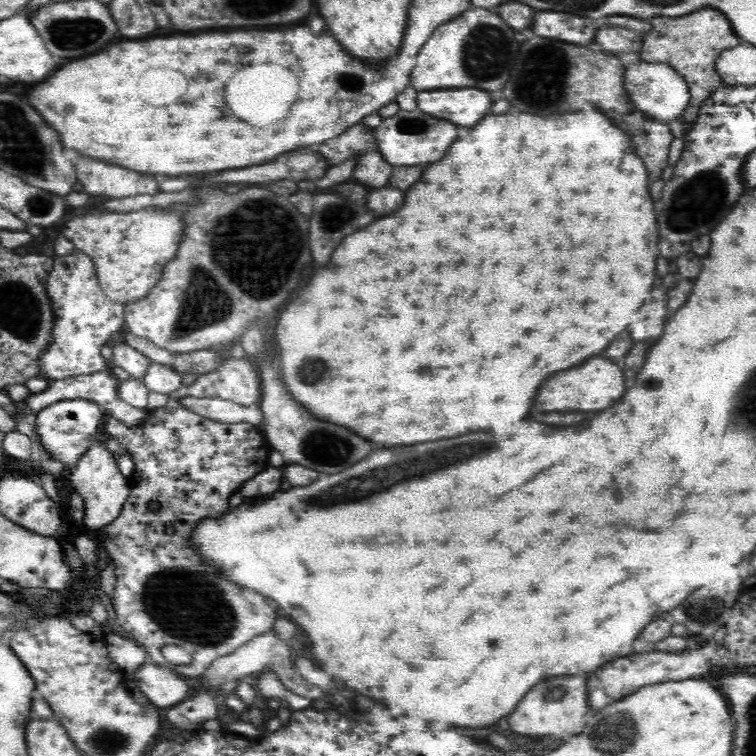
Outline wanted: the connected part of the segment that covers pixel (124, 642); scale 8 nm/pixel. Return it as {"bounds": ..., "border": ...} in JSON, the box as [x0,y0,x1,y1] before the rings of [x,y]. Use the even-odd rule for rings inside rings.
{"bounds":[106,632,147,676],"border":[[[117,632],[106,635],[108,654],[114,662],[124,670],[126,676],[132,676],[140,666],[147,662],[147,652],[144,647],[132,639],[123,637]]]}

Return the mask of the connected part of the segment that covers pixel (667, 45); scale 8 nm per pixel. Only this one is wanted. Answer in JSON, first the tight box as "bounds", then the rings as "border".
{"bounds":[639,7,740,122],"border":[[[701,7],[684,18],[652,18],[652,28],[642,36],[639,58],[648,62],[664,62],[684,77],[688,85],[688,106],[681,113],[684,122],[694,122],[697,112],[694,110],[717,87],[724,85],[717,73],[716,61],[723,50],[740,45],[740,37],[732,30],[732,25],[724,13],[715,7]]]}

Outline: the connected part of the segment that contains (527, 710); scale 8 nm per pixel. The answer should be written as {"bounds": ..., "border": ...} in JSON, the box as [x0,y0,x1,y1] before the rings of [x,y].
{"bounds":[508,675,590,741],"border":[[[572,675],[572,678],[548,678],[548,682],[538,682],[532,690],[524,696],[523,700],[516,706],[514,713],[508,717],[510,729],[518,734],[530,736],[534,740],[544,740],[544,738],[554,738],[554,736],[566,736],[567,741],[571,737],[578,737],[587,728],[586,716],[590,712],[588,699],[587,679],[584,675]]]}

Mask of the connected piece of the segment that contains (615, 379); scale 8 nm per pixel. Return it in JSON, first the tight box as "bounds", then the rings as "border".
{"bounds":[532,358,626,412],"border":[[[592,358],[592,362],[584,362],[580,370],[568,370],[568,374],[556,374],[556,378],[548,378],[544,386],[540,386],[540,394],[536,394],[536,402],[532,412],[574,412],[574,410],[604,410],[616,404],[618,398],[626,392],[626,382],[622,368],[612,360]]]}

